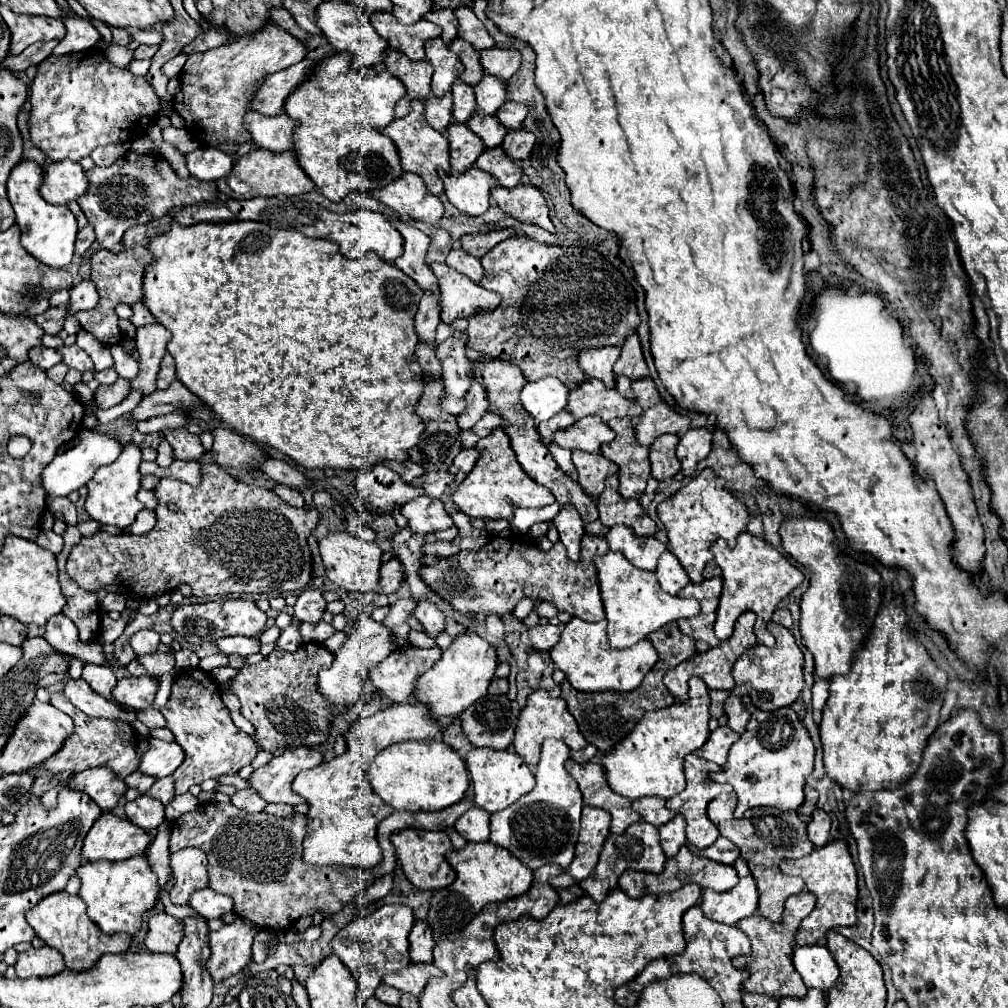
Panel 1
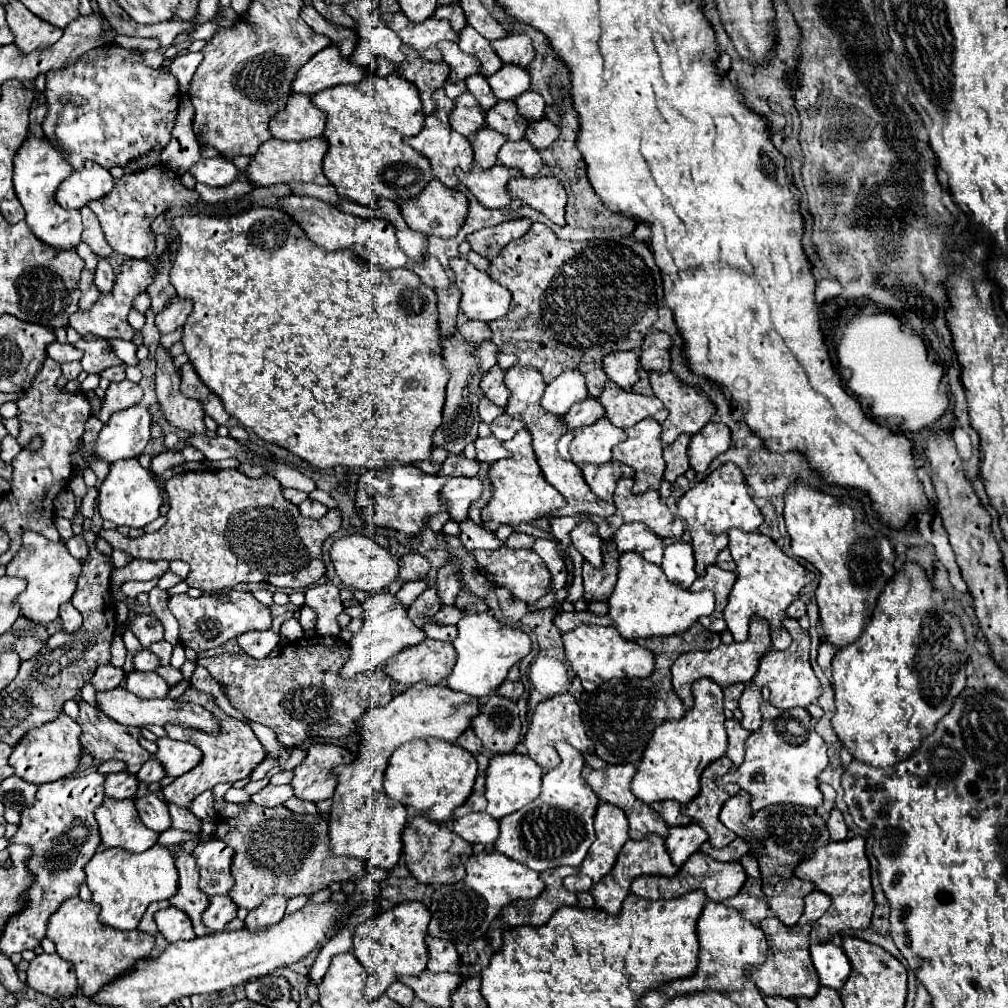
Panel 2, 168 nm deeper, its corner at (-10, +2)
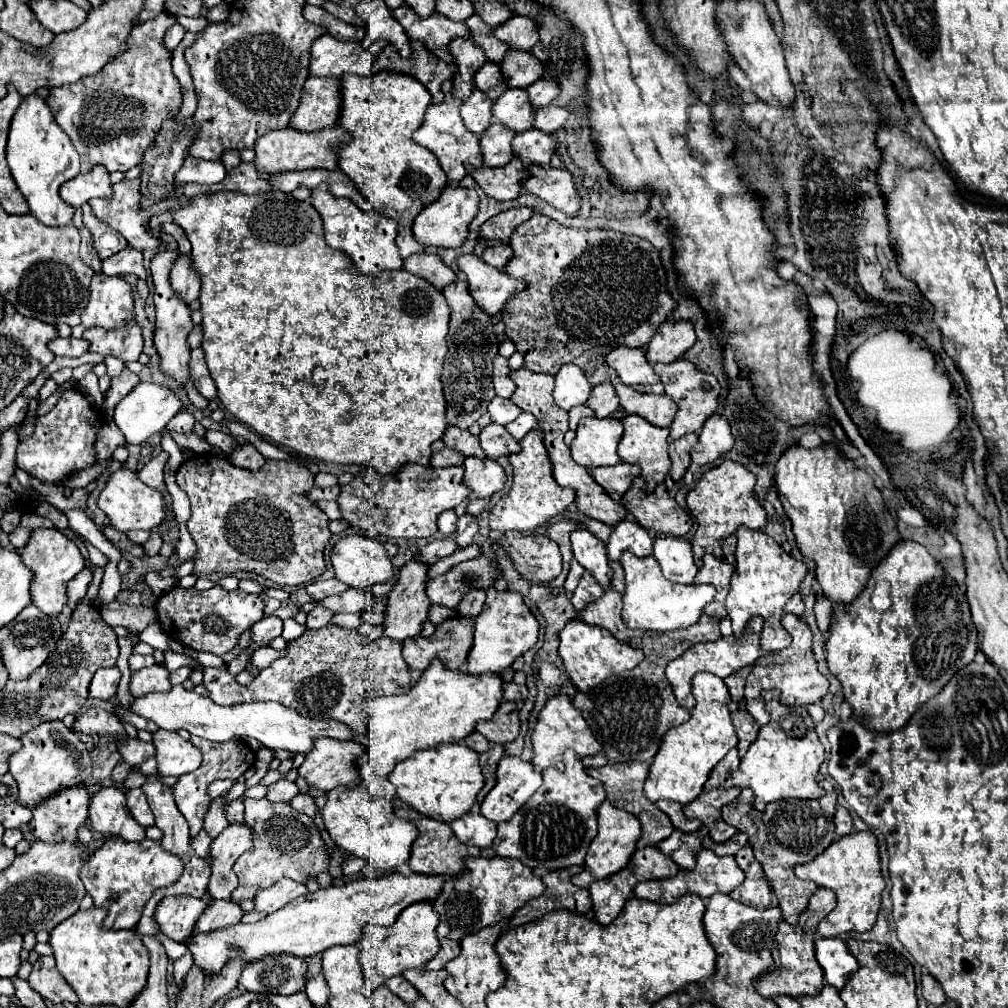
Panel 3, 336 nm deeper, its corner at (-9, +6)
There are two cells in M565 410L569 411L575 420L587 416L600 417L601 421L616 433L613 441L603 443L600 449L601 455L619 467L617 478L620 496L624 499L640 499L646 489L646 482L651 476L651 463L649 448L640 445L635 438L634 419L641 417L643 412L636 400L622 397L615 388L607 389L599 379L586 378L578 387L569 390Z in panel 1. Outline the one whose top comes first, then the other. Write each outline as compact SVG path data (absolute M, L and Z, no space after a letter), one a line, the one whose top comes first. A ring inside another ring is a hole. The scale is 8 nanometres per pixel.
M586 378L578 387L569 390L565 410L575 420L597 416L606 424L623 417L637 419L643 412L636 400L622 397L615 388L607 389L603 381L595 378Z
M633 418L612 419L607 425L616 433L616 437L609 443L603 443L601 455L619 467L617 478L620 496L638 500L651 476L649 448L636 441Z

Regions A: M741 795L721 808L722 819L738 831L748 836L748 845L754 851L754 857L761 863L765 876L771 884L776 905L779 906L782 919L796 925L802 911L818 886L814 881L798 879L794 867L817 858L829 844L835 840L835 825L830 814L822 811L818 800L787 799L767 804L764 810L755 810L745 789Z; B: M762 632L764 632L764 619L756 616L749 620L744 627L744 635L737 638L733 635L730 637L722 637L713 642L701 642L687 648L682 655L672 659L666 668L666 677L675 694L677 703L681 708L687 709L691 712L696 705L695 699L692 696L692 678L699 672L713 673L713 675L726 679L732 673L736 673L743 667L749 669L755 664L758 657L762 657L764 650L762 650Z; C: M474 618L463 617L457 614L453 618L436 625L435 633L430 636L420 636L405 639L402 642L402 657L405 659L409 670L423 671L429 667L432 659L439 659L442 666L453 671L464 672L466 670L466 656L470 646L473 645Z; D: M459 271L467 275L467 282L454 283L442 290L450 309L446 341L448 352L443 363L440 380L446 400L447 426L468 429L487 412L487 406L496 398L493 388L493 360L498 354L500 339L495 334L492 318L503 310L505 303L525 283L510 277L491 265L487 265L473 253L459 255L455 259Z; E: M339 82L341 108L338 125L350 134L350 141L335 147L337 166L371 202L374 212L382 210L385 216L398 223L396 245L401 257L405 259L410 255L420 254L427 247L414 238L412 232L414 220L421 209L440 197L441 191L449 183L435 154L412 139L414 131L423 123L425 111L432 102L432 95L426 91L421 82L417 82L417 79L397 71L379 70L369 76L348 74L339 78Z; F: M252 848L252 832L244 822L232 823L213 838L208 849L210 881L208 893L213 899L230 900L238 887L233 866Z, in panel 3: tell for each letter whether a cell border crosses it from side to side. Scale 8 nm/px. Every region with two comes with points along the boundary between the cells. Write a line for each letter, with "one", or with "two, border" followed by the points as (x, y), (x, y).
A: one
B: one
C: one
D: two, border (467, 282), (470, 297), (492, 317)
E: one
F: one

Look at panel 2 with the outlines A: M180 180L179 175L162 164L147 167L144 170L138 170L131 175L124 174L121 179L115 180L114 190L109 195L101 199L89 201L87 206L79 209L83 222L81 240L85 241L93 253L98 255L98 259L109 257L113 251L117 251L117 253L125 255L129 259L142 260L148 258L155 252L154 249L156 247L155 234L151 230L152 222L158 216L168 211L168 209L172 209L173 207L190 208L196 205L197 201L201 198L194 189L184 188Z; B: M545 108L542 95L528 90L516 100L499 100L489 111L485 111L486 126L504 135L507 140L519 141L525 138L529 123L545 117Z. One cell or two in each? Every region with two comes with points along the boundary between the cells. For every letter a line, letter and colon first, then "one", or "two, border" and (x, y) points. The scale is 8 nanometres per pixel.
A: two, border (86, 206), (95, 215), (105, 240), (114, 250)
B: two, border (515, 100), (517, 110), (530, 122)

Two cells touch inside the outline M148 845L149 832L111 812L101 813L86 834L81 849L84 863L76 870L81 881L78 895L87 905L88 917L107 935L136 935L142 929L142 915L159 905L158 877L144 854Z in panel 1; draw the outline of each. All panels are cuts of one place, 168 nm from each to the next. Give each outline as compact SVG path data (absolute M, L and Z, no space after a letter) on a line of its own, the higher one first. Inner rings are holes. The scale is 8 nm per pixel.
M103 812L86 834L81 855L84 862L125 861L145 855L148 845L149 832L133 825L128 819L121 819L111 812Z
M145 855L125 861L84 862L76 870L76 875L81 881L78 895L87 905L88 917L107 935L136 935L142 929L142 915L159 905L158 877L150 868Z

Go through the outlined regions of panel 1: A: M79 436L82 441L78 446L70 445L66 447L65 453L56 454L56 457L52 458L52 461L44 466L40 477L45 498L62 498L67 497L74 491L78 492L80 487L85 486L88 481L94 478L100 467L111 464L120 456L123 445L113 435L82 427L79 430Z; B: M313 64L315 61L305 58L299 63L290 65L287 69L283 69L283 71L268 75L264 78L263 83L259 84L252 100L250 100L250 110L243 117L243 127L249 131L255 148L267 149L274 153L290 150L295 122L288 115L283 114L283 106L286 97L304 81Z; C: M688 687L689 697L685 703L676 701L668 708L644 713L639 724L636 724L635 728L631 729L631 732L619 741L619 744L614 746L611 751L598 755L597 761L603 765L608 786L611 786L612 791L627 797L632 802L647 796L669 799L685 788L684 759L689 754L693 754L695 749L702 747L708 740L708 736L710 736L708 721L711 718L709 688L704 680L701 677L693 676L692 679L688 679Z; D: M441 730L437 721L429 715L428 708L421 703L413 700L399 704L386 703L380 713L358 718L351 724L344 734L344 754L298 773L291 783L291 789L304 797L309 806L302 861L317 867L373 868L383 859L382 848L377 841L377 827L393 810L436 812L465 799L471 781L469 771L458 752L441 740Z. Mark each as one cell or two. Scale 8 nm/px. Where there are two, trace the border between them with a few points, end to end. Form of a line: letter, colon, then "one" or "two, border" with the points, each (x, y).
A: one
B: two, border (250, 110), (253, 109), (267, 115), (282, 114)
C: one
D: two, border (439, 737), (392, 743), (369, 764), (368, 779), (371, 788), (392, 810)

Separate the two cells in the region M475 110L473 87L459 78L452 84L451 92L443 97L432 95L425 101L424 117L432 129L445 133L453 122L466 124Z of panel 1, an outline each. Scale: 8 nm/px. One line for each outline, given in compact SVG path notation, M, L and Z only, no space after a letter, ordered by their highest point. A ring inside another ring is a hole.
M460 78L456 79L451 87L451 97L453 99L452 117L454 122L466 124L476 110L473 87L464 83Z
M451 92L443 97L431 96L425 101L424 117L432 129L445 133L448 126L454 122L452 117L453 99Z

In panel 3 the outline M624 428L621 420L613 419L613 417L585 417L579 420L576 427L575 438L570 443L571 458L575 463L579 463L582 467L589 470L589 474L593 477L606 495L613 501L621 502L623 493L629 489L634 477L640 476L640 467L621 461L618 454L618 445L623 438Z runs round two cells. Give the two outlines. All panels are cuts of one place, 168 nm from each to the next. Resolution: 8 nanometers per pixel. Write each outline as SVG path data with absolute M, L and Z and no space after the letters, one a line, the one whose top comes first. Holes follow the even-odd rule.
M613 417L581 419L576 427L575 438L570 443L571 458L588 470L616 465L621 461L618 445L623 432L621 420Z
M620 461L616 465L596 467L589 470L589 474L593 477L606 495L613 501L621 502L623 493L629 489L634 477L640 476L640 467Z

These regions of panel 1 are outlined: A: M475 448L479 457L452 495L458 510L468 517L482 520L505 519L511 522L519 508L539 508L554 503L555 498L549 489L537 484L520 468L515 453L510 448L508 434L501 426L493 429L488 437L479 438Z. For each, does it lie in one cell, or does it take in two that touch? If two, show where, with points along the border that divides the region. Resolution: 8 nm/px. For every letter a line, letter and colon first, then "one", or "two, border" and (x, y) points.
A: one

